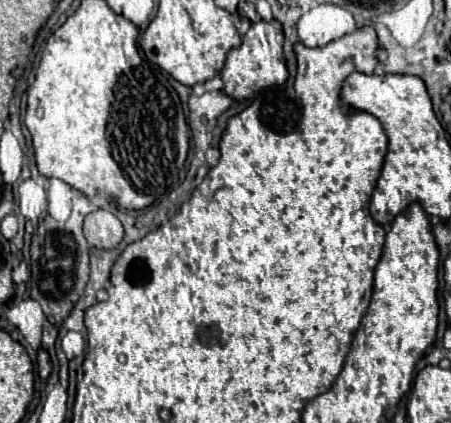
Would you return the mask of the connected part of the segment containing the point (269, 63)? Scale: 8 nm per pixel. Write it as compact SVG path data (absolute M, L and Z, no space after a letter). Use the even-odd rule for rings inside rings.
M255 22L243 36L243 44L227 54L221 70L225 94L233 100L253 98L259 90L283 84L287 80L287 68L283 62L283 30L279 22Z

